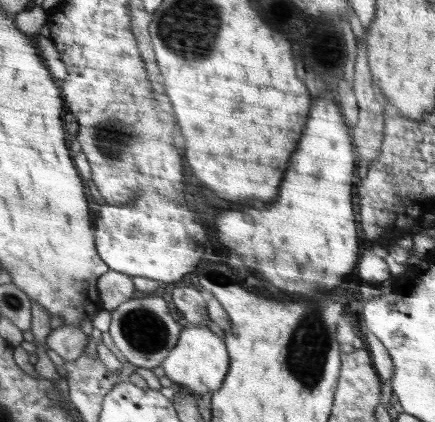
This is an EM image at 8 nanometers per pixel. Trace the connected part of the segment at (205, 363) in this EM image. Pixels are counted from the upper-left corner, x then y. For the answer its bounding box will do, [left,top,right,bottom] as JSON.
[162,324,230,397]

